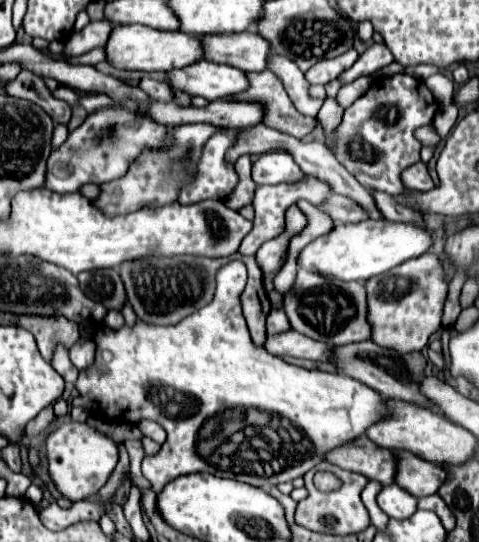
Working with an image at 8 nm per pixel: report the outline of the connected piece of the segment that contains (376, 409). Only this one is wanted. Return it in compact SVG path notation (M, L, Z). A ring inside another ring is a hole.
M229 262L217 272L215 298L175 326L151 326L137 322L133 328L123 326L119 330L109 330L103 322L95 324L95 364L79 372L75 382L79 396L73 400L73 406L89 406L91 410L97 408L105 418L115 420L115 416L119 416L133 424L141 418L149 418L165 428L167 439L161 450L153 457L144 457L141 465L143 476L151 482L151 490L155 494L159 494L171 480L193 472L233 478L251 486L277 486L281 482L291 482L305 476L313 466L317 466L317 462L323 462L325 454L333 448L361 438L367 428L391 418L387 400L383 400L383 396L369 386L363 386L359 380L353 380L341 372L331 374L321 370L305 370L269 354L265 348L257 348L251 342L241 312L239 298L245 290L245 282L245 264ZM239 408L255 408L265 412L241 410L225 416L225 412ZM219 410L223 418L219 426L215 426L213 416ZM279 420L291 422L295 430L283 432L283 428L279 428Z

